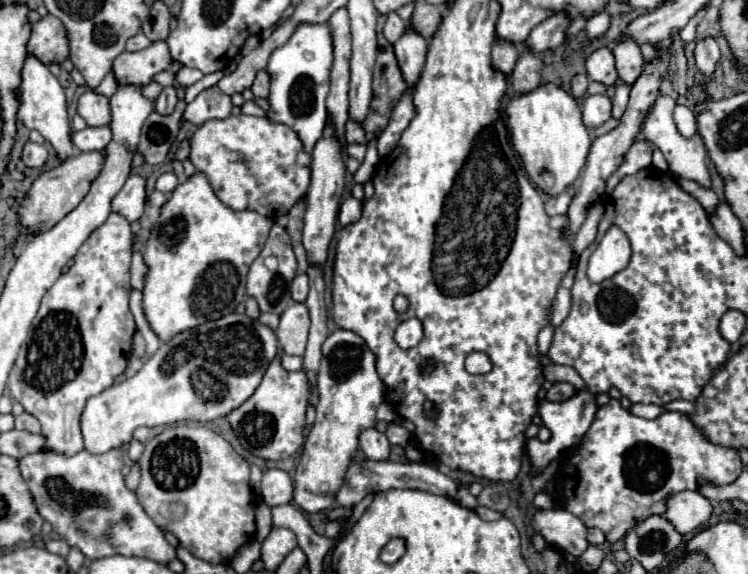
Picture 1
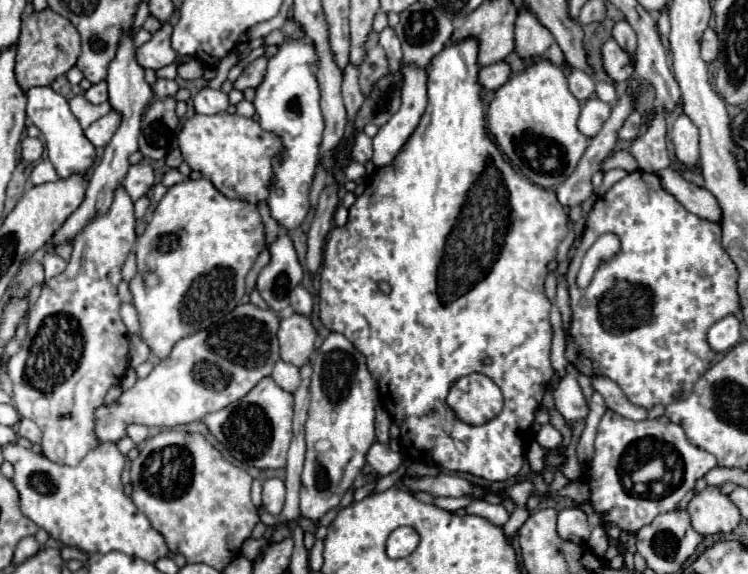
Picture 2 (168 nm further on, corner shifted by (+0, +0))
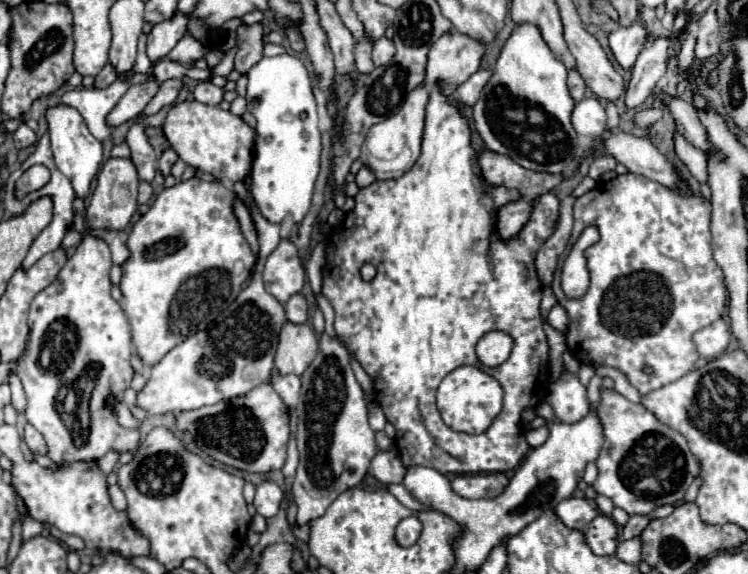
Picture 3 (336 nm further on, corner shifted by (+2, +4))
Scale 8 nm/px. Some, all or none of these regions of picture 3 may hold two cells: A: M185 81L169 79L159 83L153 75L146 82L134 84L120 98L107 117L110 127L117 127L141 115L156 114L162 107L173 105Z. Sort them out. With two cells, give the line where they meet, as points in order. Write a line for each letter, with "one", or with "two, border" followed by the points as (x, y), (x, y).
A: two, border (161, 83), (142, 110), (143, 114)

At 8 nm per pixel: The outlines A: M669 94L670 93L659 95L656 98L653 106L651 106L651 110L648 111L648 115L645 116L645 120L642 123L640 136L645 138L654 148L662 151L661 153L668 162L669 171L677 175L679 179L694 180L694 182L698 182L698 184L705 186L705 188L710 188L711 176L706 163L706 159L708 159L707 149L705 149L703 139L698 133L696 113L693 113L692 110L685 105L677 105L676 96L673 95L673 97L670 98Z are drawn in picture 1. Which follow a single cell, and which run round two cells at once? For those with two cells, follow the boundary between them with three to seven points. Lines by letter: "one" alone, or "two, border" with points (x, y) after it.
A: two, border (677, 105), (672, 113), (675, 128), (685, 138), (691, 138), (697, 133)

